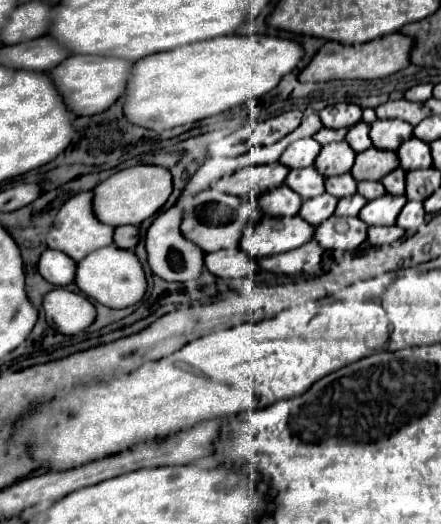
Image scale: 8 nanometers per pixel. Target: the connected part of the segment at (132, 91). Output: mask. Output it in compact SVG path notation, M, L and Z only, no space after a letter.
M221 36L213 40L203 40L187 44L175 50L157 52L137 60L129 70L129 82L123 94L123 114L131 124L151 128L151 130L169 130L183 126L207 116L215 116L233 106L245 104L251 98L261 98L271 92L279 80L291 72L297 62L303 58L303 48L295 40L279 36Z

